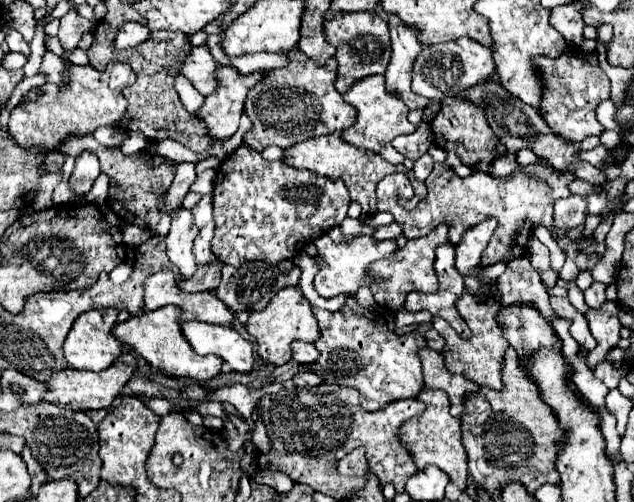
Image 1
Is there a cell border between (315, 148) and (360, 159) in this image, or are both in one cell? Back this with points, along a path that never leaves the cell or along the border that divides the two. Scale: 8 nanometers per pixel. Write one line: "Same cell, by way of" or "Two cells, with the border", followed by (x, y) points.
Same cell, by way of (335, 159)

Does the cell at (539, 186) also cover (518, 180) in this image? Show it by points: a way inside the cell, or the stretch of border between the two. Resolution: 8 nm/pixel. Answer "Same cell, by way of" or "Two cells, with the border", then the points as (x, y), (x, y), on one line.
Same cell, by way of (533, 195)

